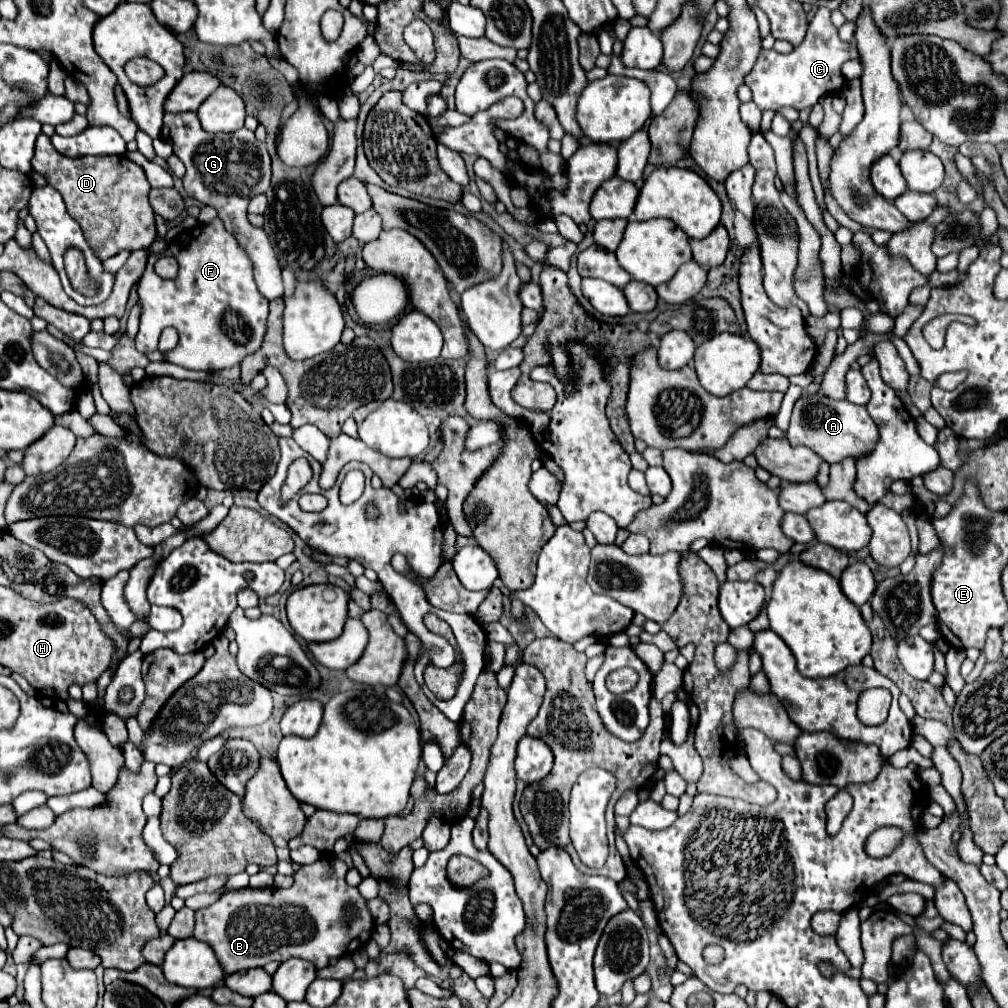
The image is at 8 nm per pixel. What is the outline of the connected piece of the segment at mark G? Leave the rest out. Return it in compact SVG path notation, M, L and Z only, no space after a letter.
M164 113L164 129L168 141L174 147L174 155L186 165L184 175L184 189L190 197L198 199L202 205L210 205L218 211L224 227L236 237L238 245L246 251L254 267L254 279L260 293L266 299L278 299L284 293L282 277L280 277L280 263L274 255L272 243L268 235L250 225L248 221L248 203L252 197L266 193L270 187L270 155L262 141L254 137L252 131L246 127L232 131L232 133L208 133L202 129L198 113Z

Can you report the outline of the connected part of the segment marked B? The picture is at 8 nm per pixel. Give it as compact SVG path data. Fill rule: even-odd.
M320 855L320 859L316 863L304 865L304 869L300 867L296 871L296 881L290 889L236 889L230 891L226 895L222 895L214 905L196 911L196 929L194 929L194 937L208 943L218 961L222 963L224 971L236 973L242 969L252 969L252 967L262 967L270 961L286 961L290 957L302 957L306 961L314 961L318 969L326 967L328 961L332 957L342 957L342 955L350 955L354 951L358 951L360 947L364 947L364 943L370 939L372 927L374 927L374 919L368 911L368 901L358 893L358 889L348 887L344 881L348 867L346 863L334 855ZM352 901L358 907L358 917L352 925L344 925L344 905Z

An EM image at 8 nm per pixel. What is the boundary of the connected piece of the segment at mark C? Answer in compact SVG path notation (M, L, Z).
M818 7L812 23L808 25L804 41L788 55L762 49L744 83L750 87L752 99L760 109L778 111L780 107L794 107L802 111L818 103L822 95L836 95L842 91L846 83L842 65L850 59L858 59L854 43L840 41L838 29L830 21L830 11L826 7Z

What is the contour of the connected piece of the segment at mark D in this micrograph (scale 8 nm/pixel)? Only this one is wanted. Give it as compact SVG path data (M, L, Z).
M40 133L32 169L44 175L48 179L48 185L52 185L64 197L70 217L82 227L86 239L90 239L90 245L102 259L114 257L124 249L134 251L152 245L156 237L156 225L154 211L148 203L150 183L144 171L138 165L130 163L130 159L124 155L70 159L54 149L50 137Z

